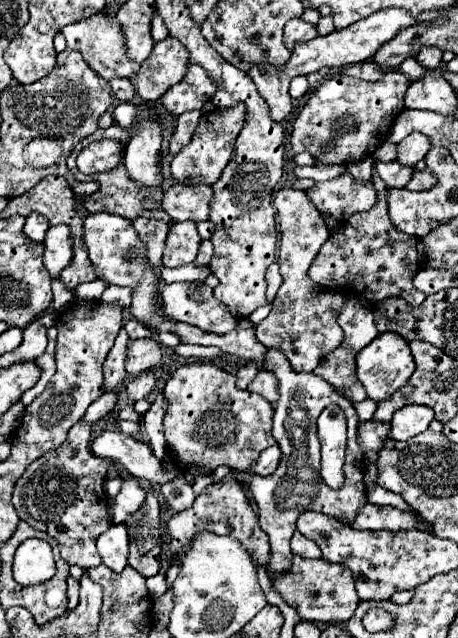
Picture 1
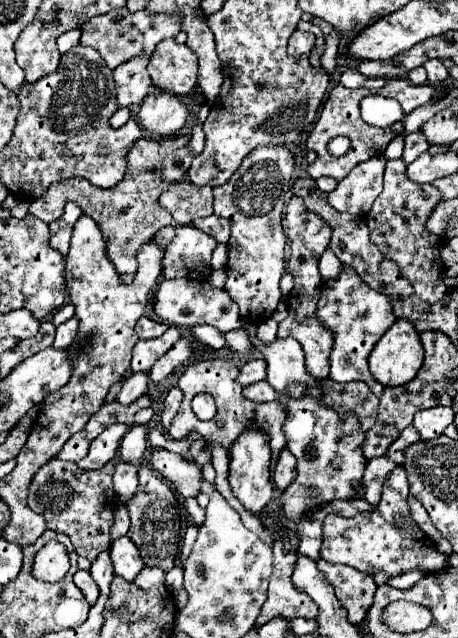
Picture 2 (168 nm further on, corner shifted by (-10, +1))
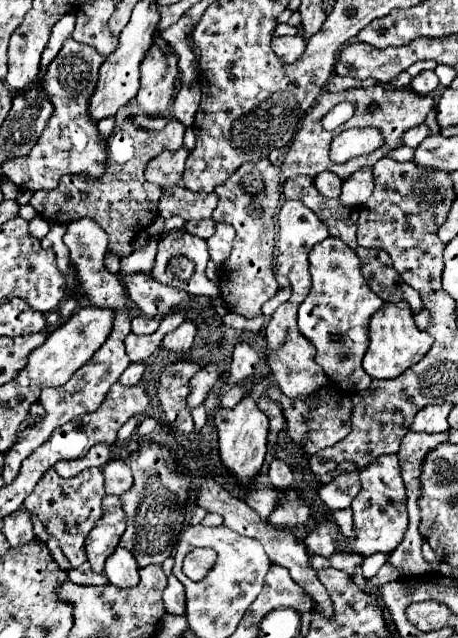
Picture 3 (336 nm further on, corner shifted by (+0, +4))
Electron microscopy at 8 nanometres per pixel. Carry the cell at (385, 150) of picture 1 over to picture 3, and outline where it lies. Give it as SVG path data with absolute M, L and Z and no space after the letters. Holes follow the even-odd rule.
M419 125L419 127L413 127L413 129L409 129L409 131L405 131L403 133L403 145L407 145L407 147L411 147L411 149L415 149L425 137L429 135L429 129L427 129L427 125Z

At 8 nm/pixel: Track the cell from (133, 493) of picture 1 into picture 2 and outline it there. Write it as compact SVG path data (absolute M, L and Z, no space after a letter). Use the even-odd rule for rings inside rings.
M119 462L113 472L113 486L123 504L135 496L137 484L139 484L137 482L137 466L129 464L129 462Z

